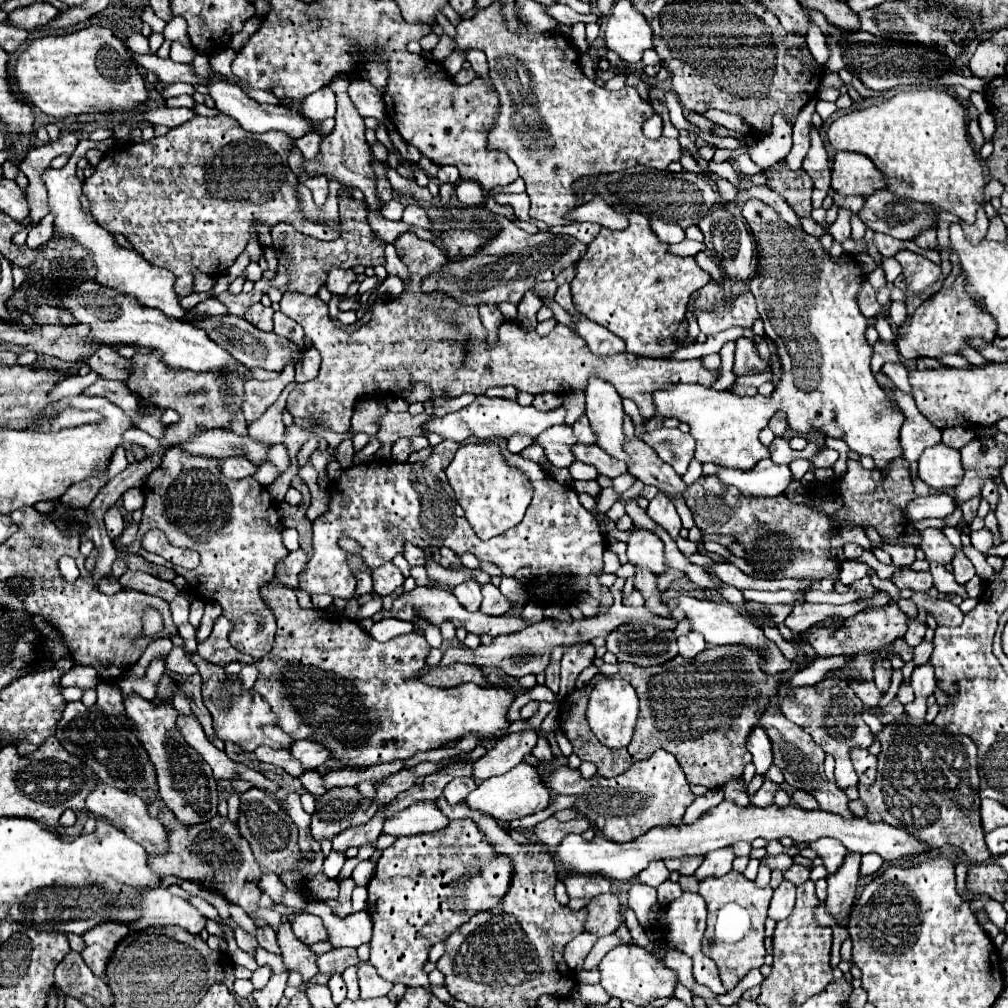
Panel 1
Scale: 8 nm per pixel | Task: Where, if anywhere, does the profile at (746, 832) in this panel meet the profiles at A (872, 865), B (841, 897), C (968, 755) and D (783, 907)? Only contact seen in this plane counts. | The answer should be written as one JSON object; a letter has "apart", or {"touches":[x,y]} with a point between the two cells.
{"A":{"touches":[874,853]},"B":{"touches":[855,851]},"C":{"touches":[901,828]},"D":"apart"}

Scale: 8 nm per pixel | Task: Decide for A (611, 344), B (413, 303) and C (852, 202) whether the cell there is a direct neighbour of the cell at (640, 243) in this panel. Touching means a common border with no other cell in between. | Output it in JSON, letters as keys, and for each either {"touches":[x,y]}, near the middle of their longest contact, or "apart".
{"A":{"touches":[607,329]},"B":{"touches":[645,356]},"C":"apart"}

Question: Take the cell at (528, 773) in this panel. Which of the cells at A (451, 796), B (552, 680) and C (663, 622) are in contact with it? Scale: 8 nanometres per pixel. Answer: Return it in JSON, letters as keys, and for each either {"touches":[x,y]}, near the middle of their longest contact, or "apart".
{"A":{"touches":[470,791]},"B":"apart","C":"apart"}

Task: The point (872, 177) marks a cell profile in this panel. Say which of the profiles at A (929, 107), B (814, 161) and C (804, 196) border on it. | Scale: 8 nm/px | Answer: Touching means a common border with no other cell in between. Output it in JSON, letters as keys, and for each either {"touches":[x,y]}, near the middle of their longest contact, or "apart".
{"A":{"touches":[870,161]},"B":{"touches":[831,175]},"C":"apart"}

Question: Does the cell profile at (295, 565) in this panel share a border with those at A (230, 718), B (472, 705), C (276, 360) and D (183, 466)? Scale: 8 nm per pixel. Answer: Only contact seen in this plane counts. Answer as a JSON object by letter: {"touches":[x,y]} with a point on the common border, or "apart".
{"A":"apart","B":{"touches":[285,585]},"C":"apart","D":{"touches":[276,566]}}

